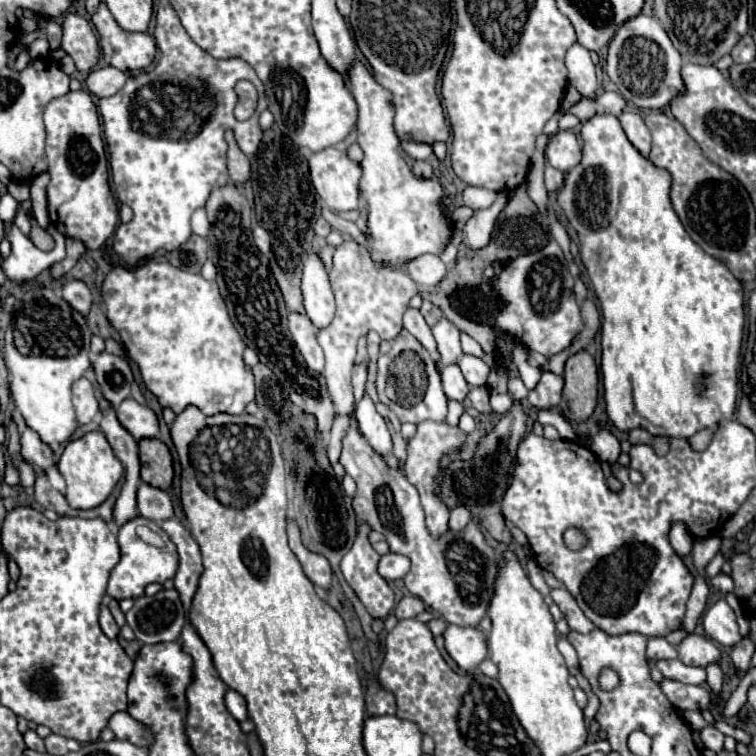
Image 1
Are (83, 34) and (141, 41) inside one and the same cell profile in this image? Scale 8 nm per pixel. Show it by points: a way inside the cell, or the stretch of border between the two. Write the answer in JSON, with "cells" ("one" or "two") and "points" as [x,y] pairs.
{"cells":"two","points":[[91,21],[99,37],[101,60]]}

